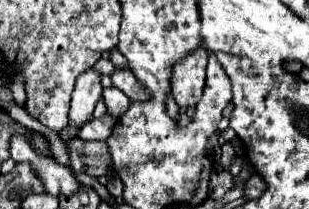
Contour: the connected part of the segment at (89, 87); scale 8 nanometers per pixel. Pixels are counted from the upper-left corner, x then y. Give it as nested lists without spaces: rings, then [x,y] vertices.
[[[95,68],[85,70],[75,82],[71,110],[69,110],[69,126],[87,124],[93,118],[93,110],[101,94],[103,94],[101,72],[97,72]]]

